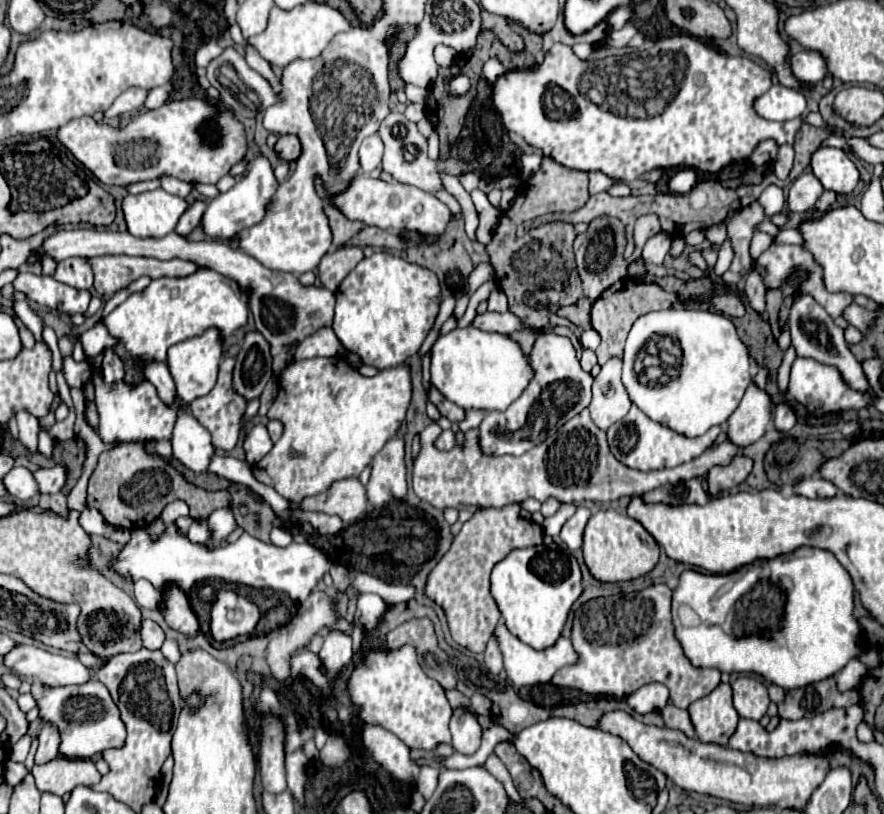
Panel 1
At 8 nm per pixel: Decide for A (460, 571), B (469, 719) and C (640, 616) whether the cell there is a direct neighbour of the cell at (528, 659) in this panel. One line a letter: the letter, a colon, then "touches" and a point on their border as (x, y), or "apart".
A: touches (494, 626)
B: apart
C: touches (570, 664)

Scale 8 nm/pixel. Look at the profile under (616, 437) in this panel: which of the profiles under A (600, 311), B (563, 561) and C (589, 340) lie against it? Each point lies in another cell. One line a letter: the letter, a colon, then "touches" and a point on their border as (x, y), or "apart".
A: apart
B: apart
C: apart

